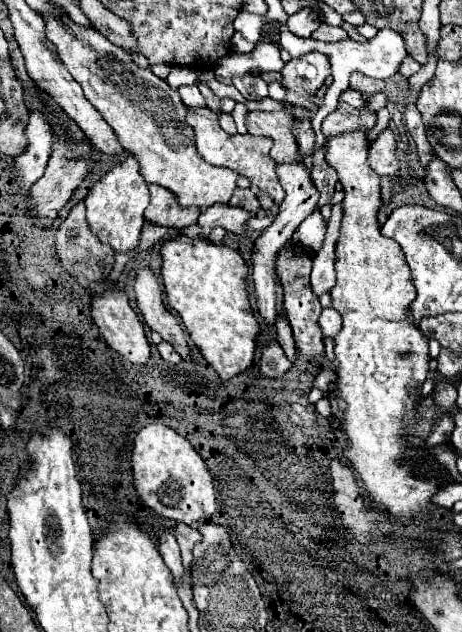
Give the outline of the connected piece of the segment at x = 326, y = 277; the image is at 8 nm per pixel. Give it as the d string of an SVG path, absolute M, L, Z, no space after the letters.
M335 203L323 247L315 253L315 259L313 259L311 287L315 295L327 293L335 283L335 241L339 237L341 219L343 219L343 203Z

